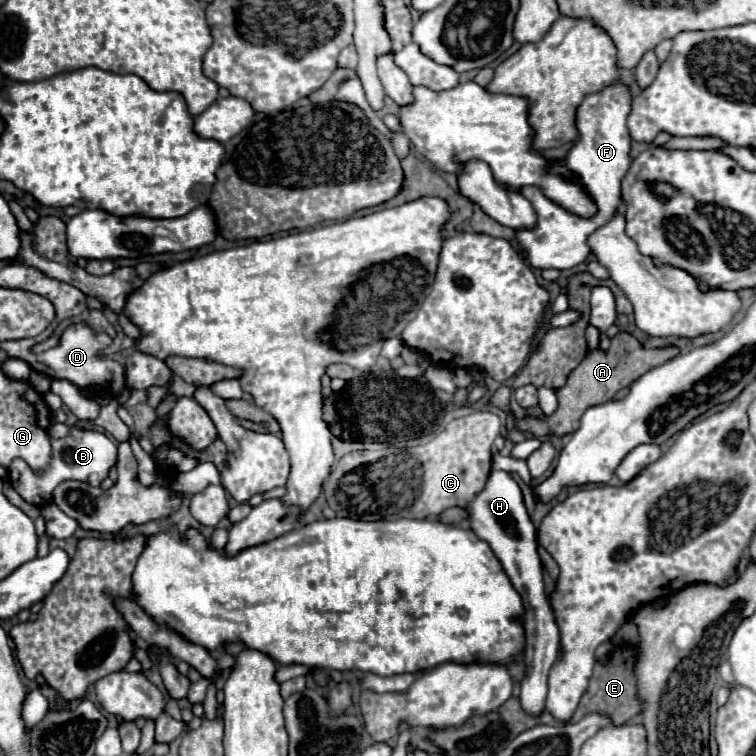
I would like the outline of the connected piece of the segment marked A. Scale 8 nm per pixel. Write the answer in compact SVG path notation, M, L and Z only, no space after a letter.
M618 332L612 338L610 350L602 352L602 350L590 350L586 354L586 358L580 362L580 366L568 376L568 382L564 388L558 388L558 410L544 420L538 418L524 418L520 422L520 430L528 430L534 436L546 436L546 434L556 434L556 436L564 436L568 432L574 432L578 428L578 422L582 418L582 414L590 408L590 406L598 406L602 402L612 400L612 396L630 386L634 380L638 380L642 374L646 374L646 370L652 370L654 366L660 366L662 362L668 362L670 358L674 358L678 354L678 348L658 348L658 350L644 350L640 346L640 342L630 336L628 332Z

